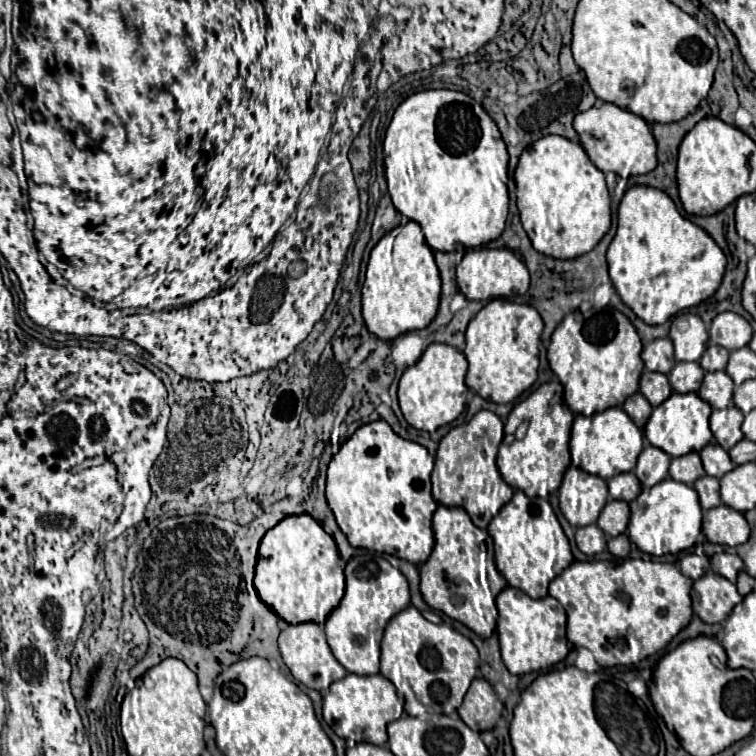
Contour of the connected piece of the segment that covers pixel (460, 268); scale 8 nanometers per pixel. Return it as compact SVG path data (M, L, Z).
M471 249L465 253L463 261L457 265L457 285L467 299L489 301L511 297L513 293L527 293L529 289L529 271L523 261L511 249Z

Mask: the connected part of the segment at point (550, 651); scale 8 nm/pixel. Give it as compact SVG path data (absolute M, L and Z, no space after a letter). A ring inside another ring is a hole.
M505 587L495 599L499 619L497 635L501 643L503 663L513 675L523 675L539 669L547 669L563 661L569 653L565 637L565 609L557 599L545 595L541 599L531 599L527 593L515 587Z

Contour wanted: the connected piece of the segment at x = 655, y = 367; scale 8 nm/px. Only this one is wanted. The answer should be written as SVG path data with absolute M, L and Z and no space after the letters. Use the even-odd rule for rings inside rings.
M665 337L665 339L655 339L653 343L647 343L643 347L641 359L649 371L659 371L659 373L667 375L675 365L671 339Z

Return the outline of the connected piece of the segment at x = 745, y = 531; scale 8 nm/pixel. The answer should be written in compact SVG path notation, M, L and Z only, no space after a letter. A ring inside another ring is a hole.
M721 505L703 515L703 533L711 543L737 547L749 539L749 525L743 513Z

